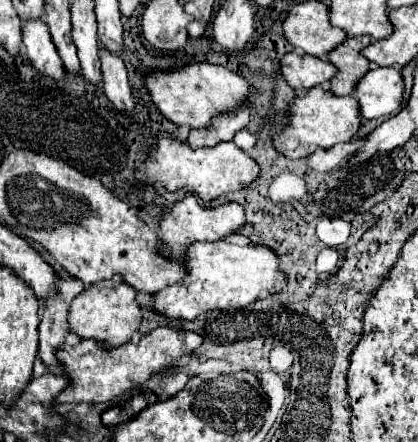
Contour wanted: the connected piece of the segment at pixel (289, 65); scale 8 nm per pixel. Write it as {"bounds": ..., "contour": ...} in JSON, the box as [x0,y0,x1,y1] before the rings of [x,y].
{"bounds":[280,51,336,91],"contour":[[[294,51],[282,57],[280,71],[296,91],[308,91],[316,85],[328,83],[336,75],[336,67],[330,61],[322,61],[312,55],[298,55]]]}

